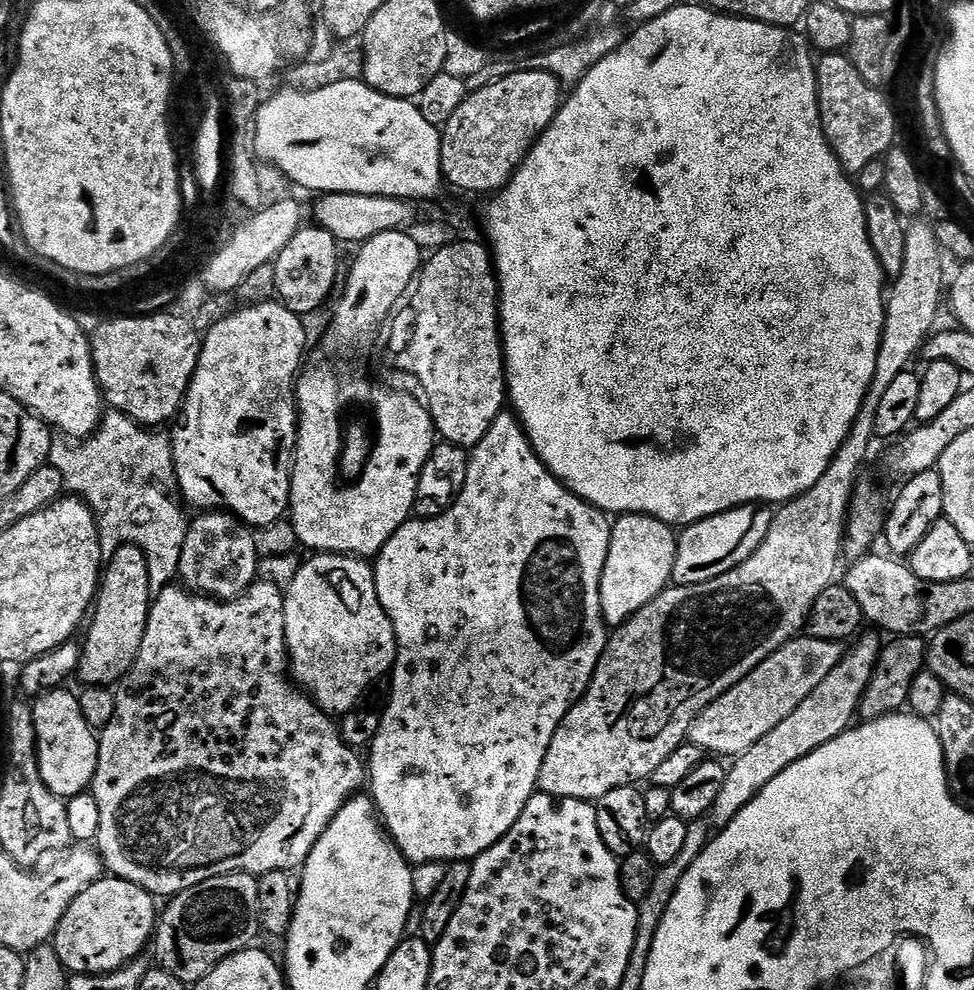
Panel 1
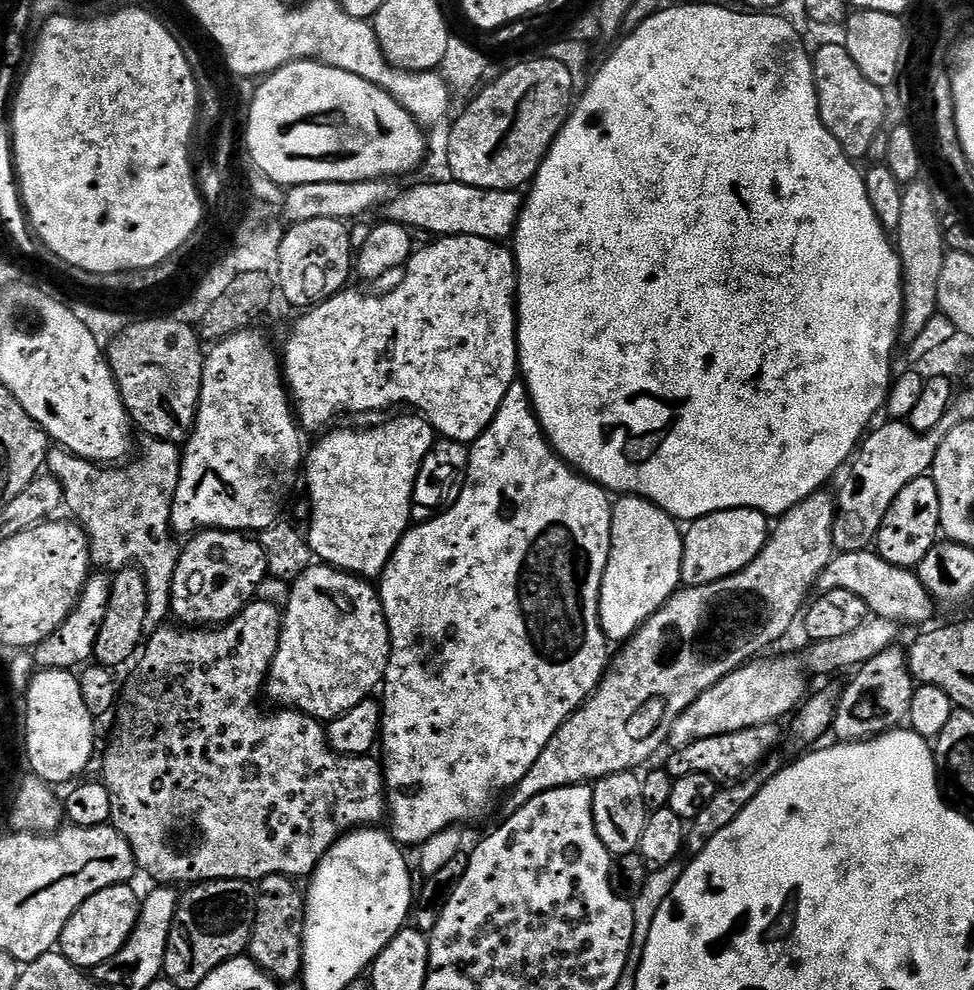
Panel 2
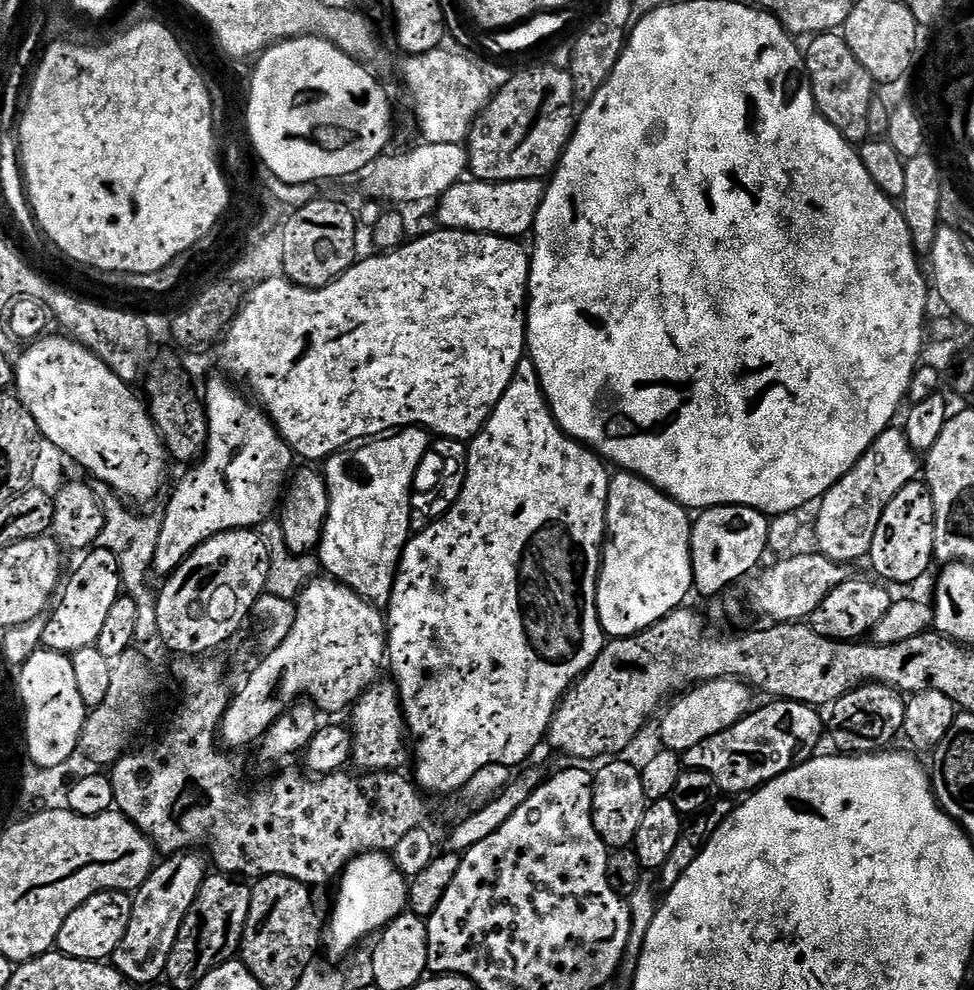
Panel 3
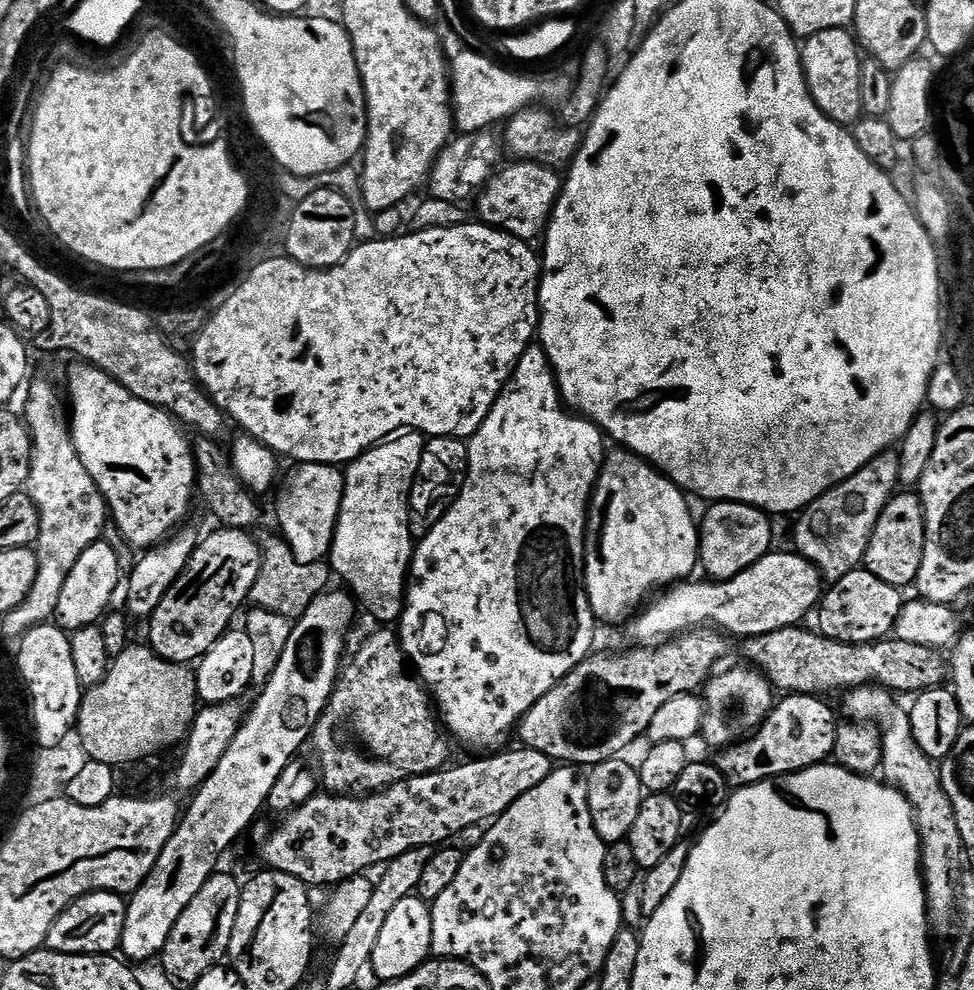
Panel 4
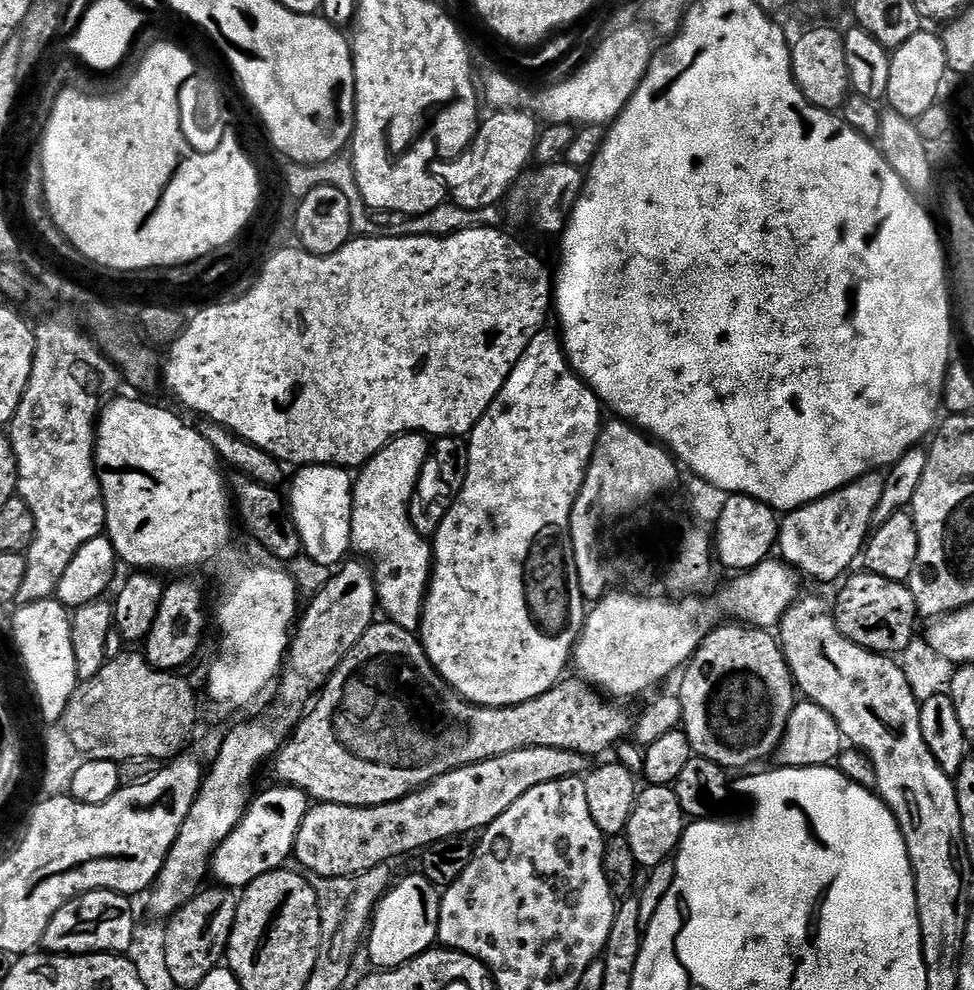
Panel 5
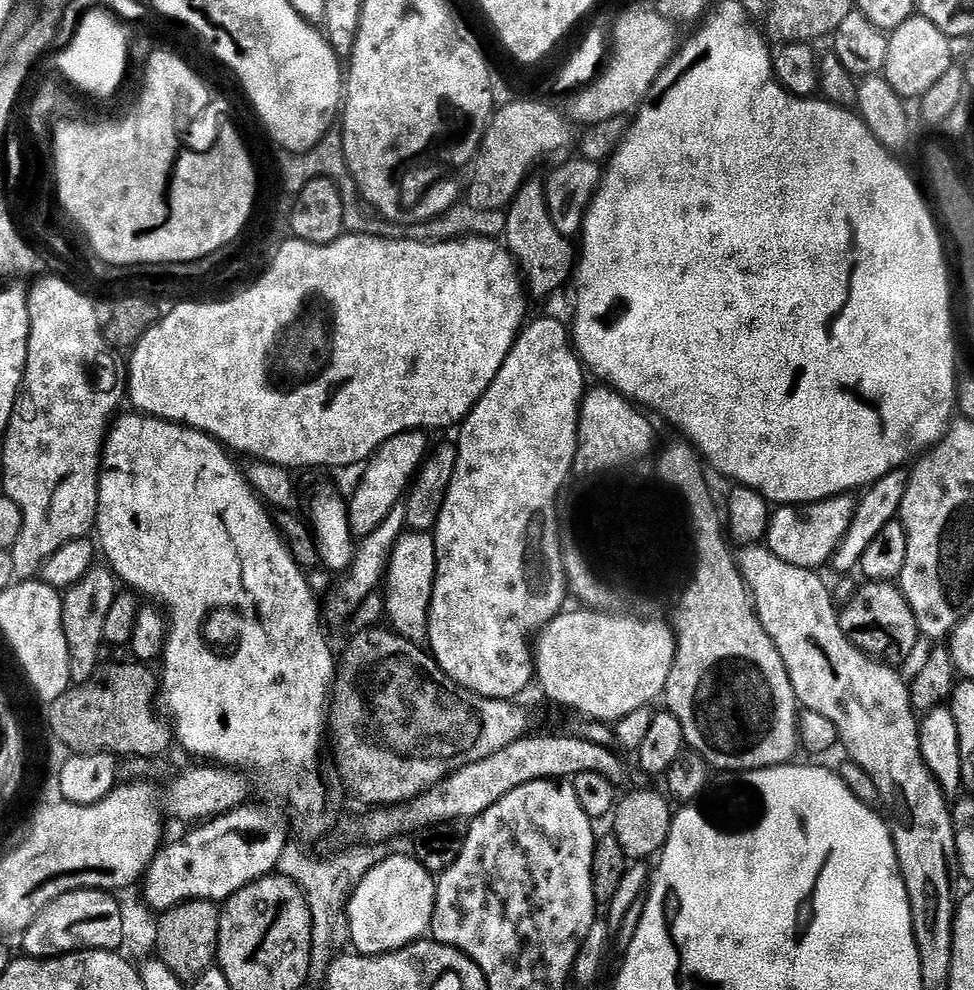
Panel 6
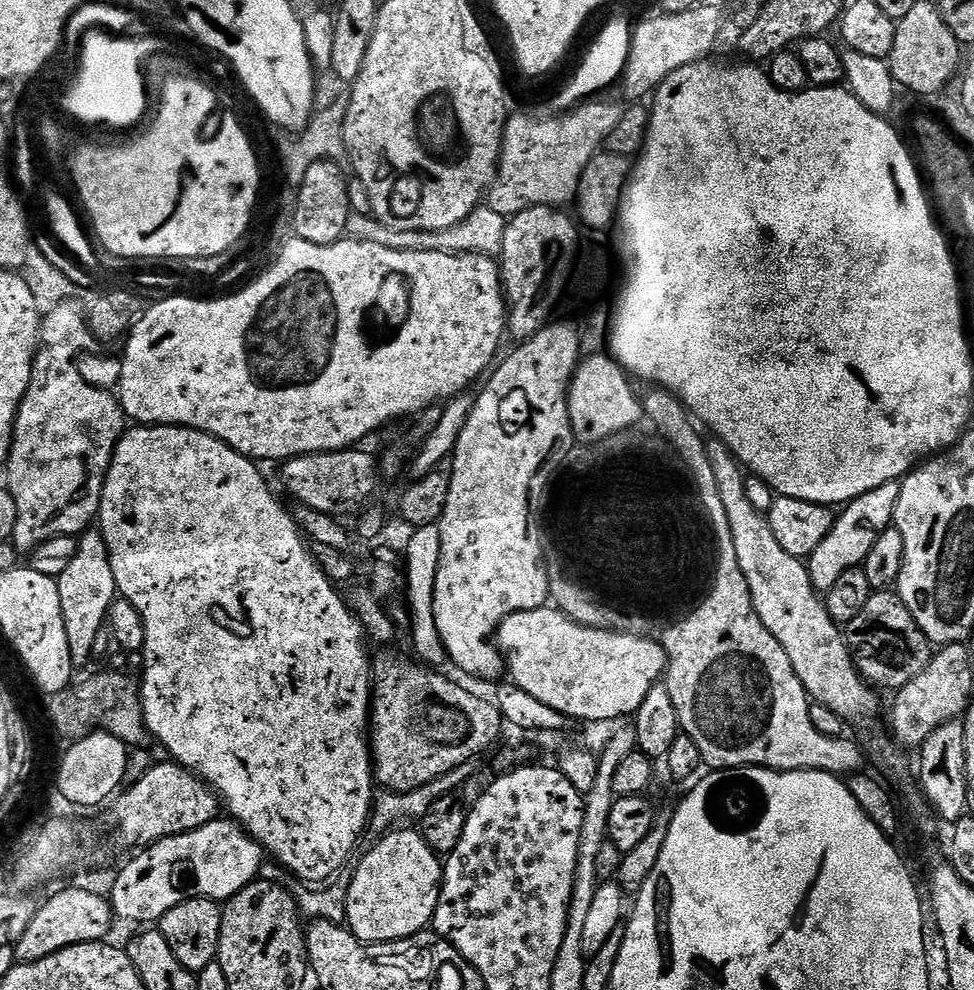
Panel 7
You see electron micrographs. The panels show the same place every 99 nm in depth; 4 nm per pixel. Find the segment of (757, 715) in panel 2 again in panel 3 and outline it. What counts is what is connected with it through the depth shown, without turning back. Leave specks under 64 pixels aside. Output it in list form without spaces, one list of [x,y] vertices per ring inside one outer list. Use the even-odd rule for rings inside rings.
[[[731,678],[709,680],[685,691],[679,698],[671,701],[672,709],[664,717],[659,717],[661,720],[658,720],[658,729],[663,747],[677,754],[685,754],[691,748],[699,749],[713,736],[726,731],[753,711],[752,695],[754,692],[749,685]]]

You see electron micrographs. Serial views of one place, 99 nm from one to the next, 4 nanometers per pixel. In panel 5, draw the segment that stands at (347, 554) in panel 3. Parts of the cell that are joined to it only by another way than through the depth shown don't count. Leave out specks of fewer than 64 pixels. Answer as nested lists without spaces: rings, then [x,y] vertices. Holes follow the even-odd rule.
[[[406,432],[377,452],[355,477],[352,514],[352,545],[374,565],[376,599],[381,613],[407,632],[416,632],[424,617],[424,598],[432,578],[432,546],[418,534],[408,515],[412,495],[430,451],[429,437]]]

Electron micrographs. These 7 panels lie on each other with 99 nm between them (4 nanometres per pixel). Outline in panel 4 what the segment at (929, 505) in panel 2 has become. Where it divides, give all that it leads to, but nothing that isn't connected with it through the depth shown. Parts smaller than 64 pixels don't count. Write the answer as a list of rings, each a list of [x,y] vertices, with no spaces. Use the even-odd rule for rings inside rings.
[[[904,490],[892,497],[892,501],[882,510],[878,522],[872,531],[870,546],[864,555],[863,567],[882,582],[904,590],[915,585],[918,570],[922,566],[924,547],[926,546],[926,526],[924,525],[924,507],[919,495],[912,490]]]

